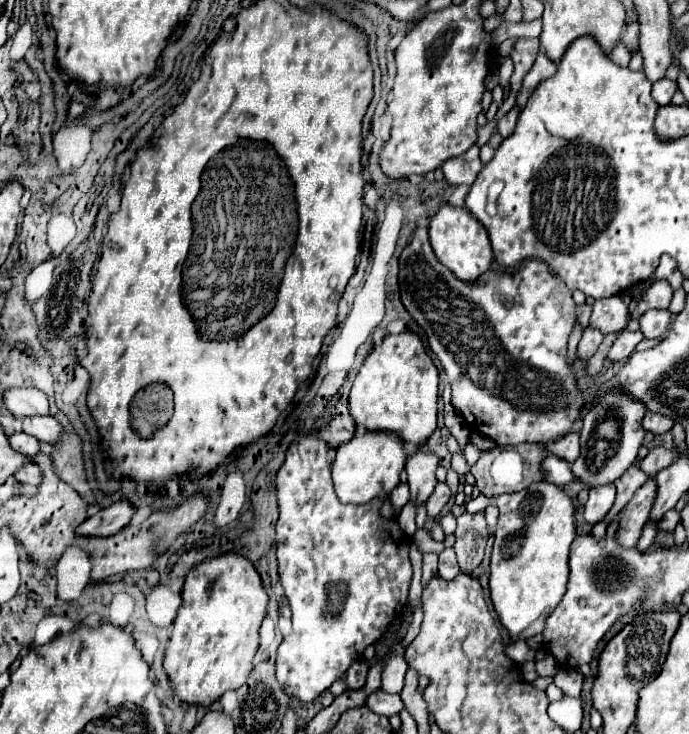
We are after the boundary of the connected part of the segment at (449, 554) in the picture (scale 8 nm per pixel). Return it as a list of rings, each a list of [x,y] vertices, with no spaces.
[[[445,549],[445,553],[439,555],[437,575],[443,579],[453,579],[455,575],[459,575],[459,563],[457,563],[453,549]]]

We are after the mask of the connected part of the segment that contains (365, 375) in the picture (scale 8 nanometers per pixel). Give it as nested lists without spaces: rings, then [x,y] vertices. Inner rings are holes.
[[[403,331],[399,335],[385,335],[383,343],[373,347],[351,387],[349,411],[355,423],[365,425],[369,431],[397,431],[407,443],[415,445],[427,441],[437,427],[437,367],[425,353],[423,341],[417,333]]]

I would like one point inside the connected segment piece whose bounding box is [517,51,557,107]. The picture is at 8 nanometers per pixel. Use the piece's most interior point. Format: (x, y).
(543, 67)

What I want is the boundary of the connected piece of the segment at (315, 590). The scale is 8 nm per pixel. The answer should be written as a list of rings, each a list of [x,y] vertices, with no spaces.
[[[315,433],[299,435],[299,439],[289,445],[287,455],[285,455],[285,463],[277,471],[277,503],[279,503],[277,561],[279,561],[281,585],[285,589],[285,597],[289,599],[289,607],[291,607],[291,613],[293,613],[293,617],[291,617],[293,633],[289,633],[277,649],[277,681],[279,681],[279,685],[283,687],[283,691],[287,695],[297,695],[301,701],[313,701],[317,695],[321,695],[325,689],[329,689],[331,683],[337,681],[349,669],[349,665],[353,661],[363,657],[363,651],[369,645],[373,645],[375,641],[379,641],[387,633],[389,625],[401,615],[403,607],[407,605],[407,591],[409,591],[409,583],[411,583],[411,561],[409,561],[411,539],[401,531],[397,521],[381,517],[381,505],[387,497],[379,495],[379,497],[375,497],[375,499],[371,499],[369,503],[363,503],[363,505],[343,505],[343,503],[339,503],[337,495],[335,495],[335,489],[333,489],[333,481],[331,481],[331,463],[329,463],[329,453],[331,451],[333,449],[327,445],[327,441],[319,439]]]

